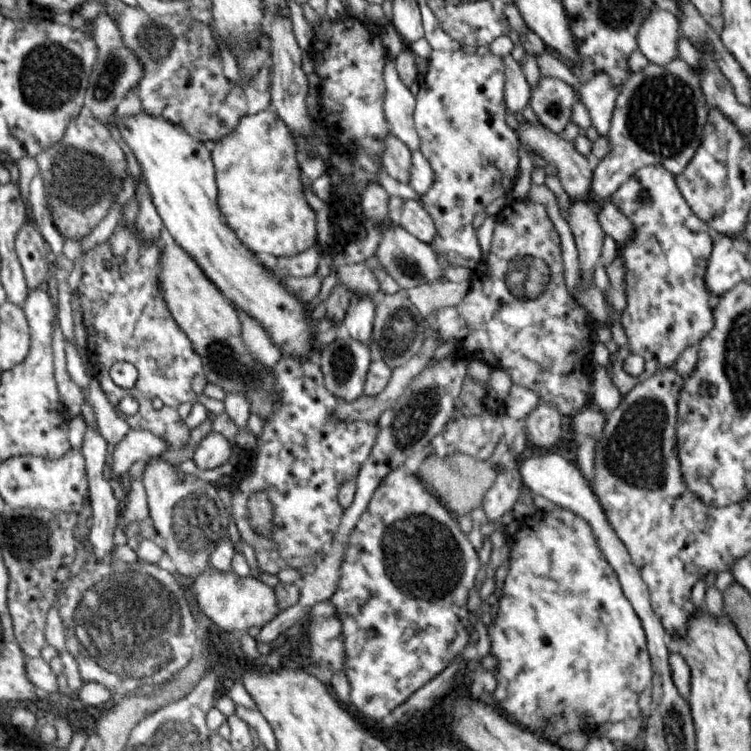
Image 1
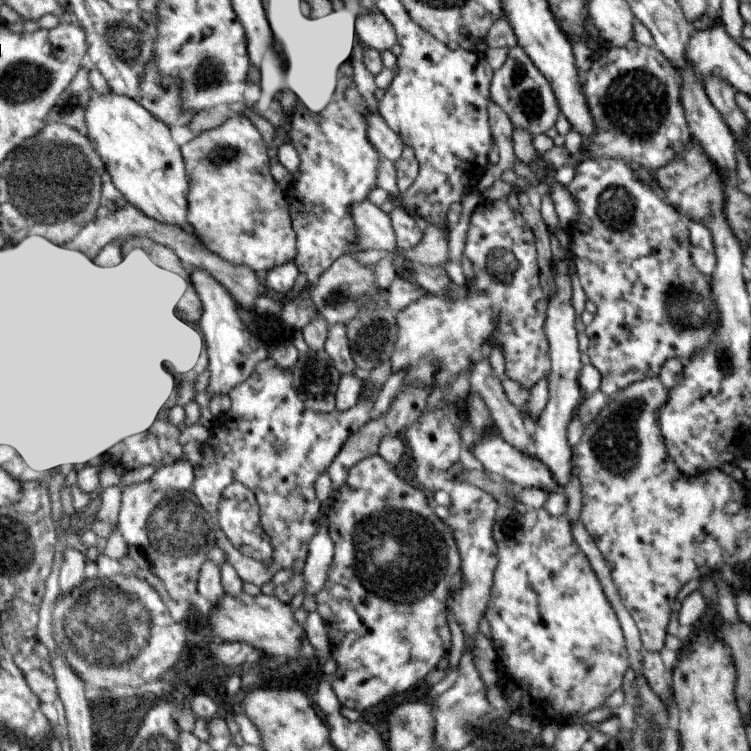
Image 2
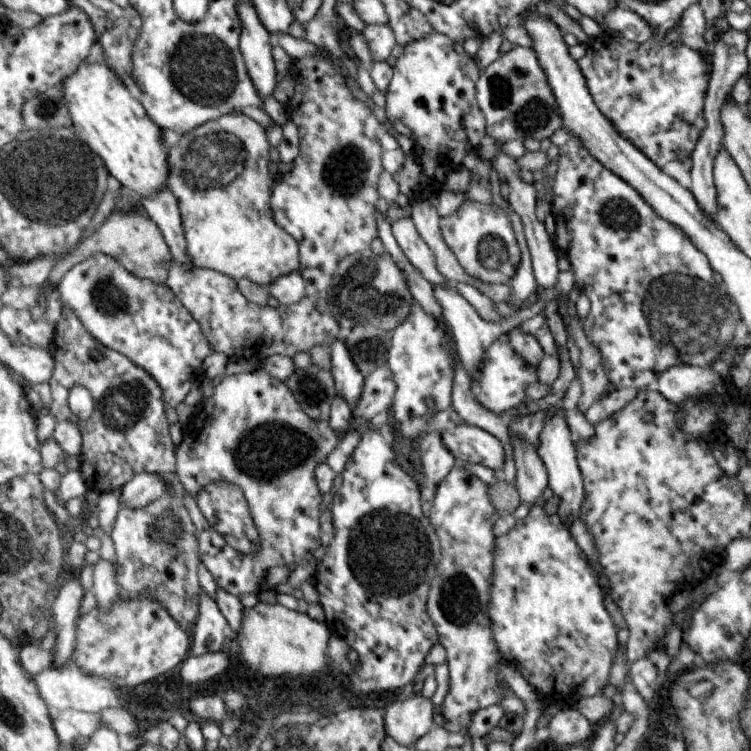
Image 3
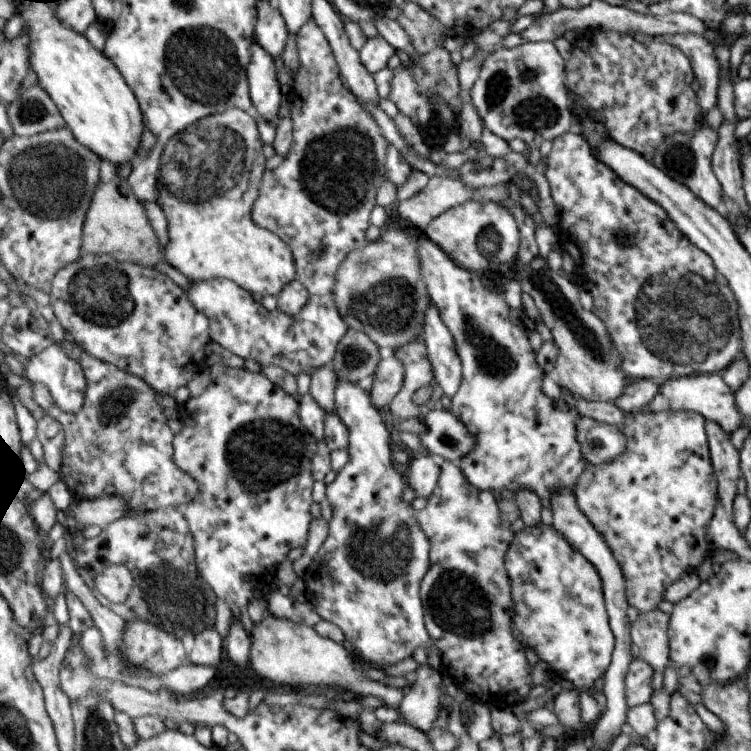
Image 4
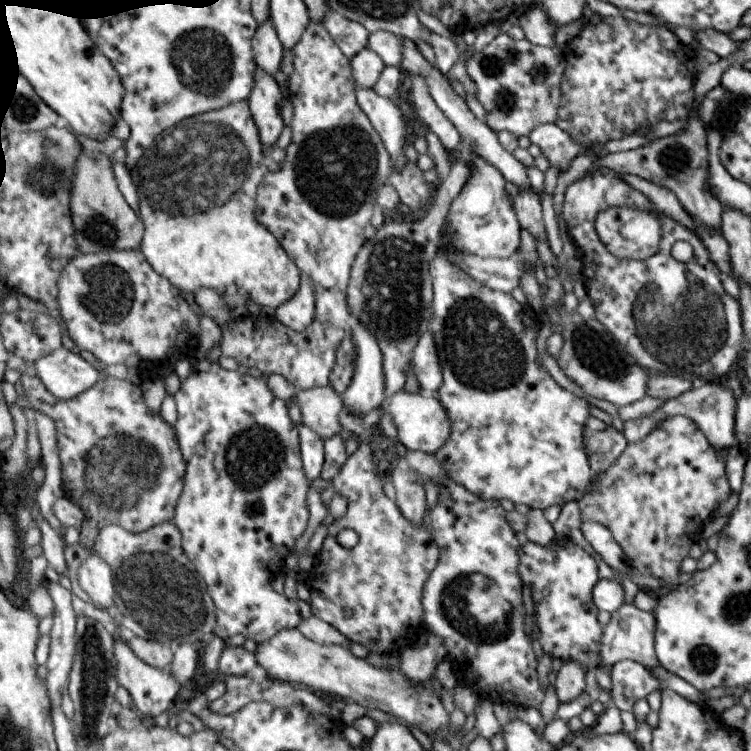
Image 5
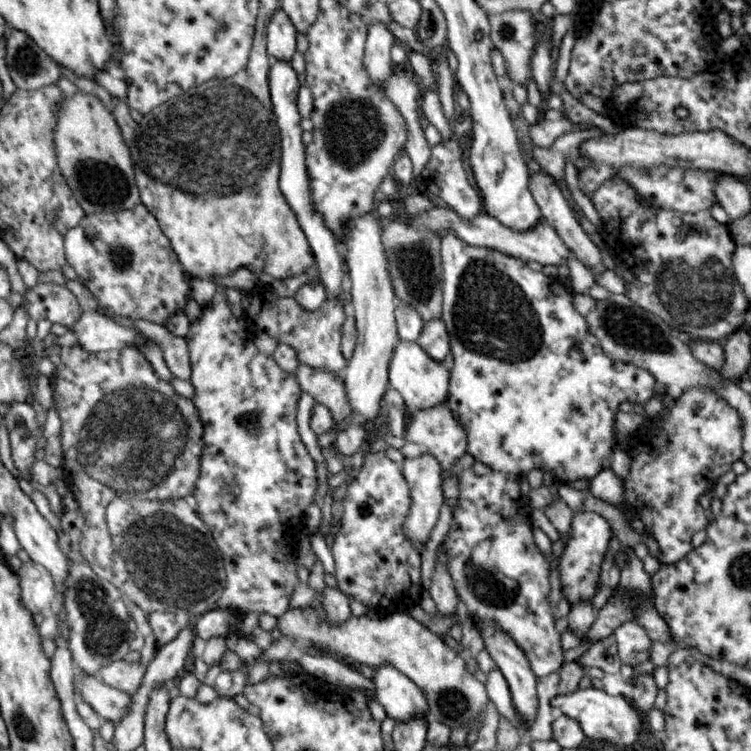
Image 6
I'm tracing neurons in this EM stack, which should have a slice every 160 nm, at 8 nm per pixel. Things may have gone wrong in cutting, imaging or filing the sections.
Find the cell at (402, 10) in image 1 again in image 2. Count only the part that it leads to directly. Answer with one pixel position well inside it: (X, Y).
(376, 32)

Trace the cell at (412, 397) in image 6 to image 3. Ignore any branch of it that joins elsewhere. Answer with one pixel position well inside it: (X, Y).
(468, 445)

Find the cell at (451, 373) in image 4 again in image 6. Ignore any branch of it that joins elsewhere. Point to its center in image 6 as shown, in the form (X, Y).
(433, 340)

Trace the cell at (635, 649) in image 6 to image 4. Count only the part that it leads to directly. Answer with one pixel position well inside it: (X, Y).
(637, 685)

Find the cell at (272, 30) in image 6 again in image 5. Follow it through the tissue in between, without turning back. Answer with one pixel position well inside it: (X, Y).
(269, 49)

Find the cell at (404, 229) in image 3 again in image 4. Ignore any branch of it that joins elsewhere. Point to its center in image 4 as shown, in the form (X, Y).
(523, 440)

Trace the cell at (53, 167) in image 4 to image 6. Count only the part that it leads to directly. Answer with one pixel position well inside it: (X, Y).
(36, 208)

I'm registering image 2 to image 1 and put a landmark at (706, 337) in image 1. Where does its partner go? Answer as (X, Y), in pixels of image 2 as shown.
(687, 332)

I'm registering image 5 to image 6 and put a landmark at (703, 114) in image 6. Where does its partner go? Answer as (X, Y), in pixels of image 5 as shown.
(687, 146)

